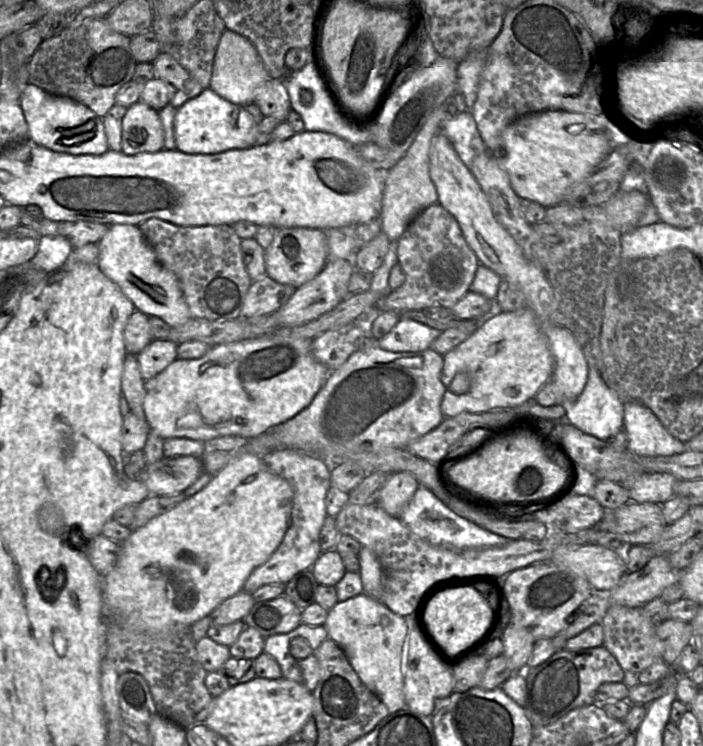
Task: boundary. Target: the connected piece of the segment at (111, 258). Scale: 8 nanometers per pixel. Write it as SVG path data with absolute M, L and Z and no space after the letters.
M131 224L109 225L98 242L96 265L111 281L116 283L135 309L147 316L156 316L171 328L192 318L176 275L166 269L138 226Z

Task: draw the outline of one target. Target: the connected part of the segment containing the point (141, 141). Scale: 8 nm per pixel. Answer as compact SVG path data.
M140 101L128 107L122 120L121 152L136 155L162 149L164 131L158 111Z

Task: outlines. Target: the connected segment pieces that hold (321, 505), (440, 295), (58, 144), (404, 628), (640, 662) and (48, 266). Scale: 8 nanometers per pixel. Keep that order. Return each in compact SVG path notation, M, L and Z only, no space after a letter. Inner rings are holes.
M279 449L264 455L263 460L273 473L291 484L294 495L290 523L282 542L264 564L251 572L244 583L243 590L250 594L264 585L287 584L297 573L315 564L323 553L319 536L327 517L325 498L331 487L331 466L316 456L298 450Z
M438 203L422 210L410 222L398 240L397 257L398 263L405 273L405 281L399 289L386 293L376 303L375 307L380 311L422 311L432 306L442 306L452 310L455 304L470 291L470 286L480 264L476 254L467 244L455 217Z
M31 83L24 89L19 103L33 143L71 155L101 155L109 150L102 118L84 104L67 96L51 94Z
M361 593L346 601L337 602L328 611L324 627L327 630L328 637L344 651L362 683L380 698L390 714L406 708L404 659L408 636L408 619L392 612L380 599Z
M607 601L601 624L604 632L603 647L616 658L624 670L623 683L629 688L638 683L637 676L642 671L662 660L662 644L656 635L657 625L645 615L642 607L627 607Z
M43 236L38 241L37 253L30 263L39 270L51 273L68 262L72 250L72 245L65 236Z

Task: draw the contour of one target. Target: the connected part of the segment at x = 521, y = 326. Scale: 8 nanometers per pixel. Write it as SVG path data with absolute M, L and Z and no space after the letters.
M528 307L500 312L479 326L464 342L443 355L441 382L445 393L441 412L451 418L462 412L480 413L518 407L532 400L550 381L554 358L537 318Z

